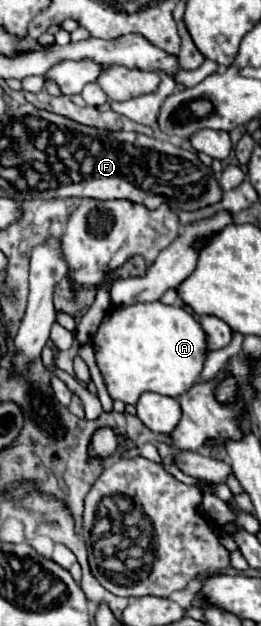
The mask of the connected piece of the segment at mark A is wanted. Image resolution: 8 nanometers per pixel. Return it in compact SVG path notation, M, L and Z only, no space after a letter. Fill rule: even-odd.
M160 301L138 303L132 307L106 313L98 331L92 337L92 345L94 345L96 361L110 397L120 399L124 403L132 403L132 405L138 401L138 395L144 391L154 391L168 397L178 397L186 393L200 379L204 361L208 357L206 333L202 325L194 319L194 315L188 313L184 307L164 305Z

